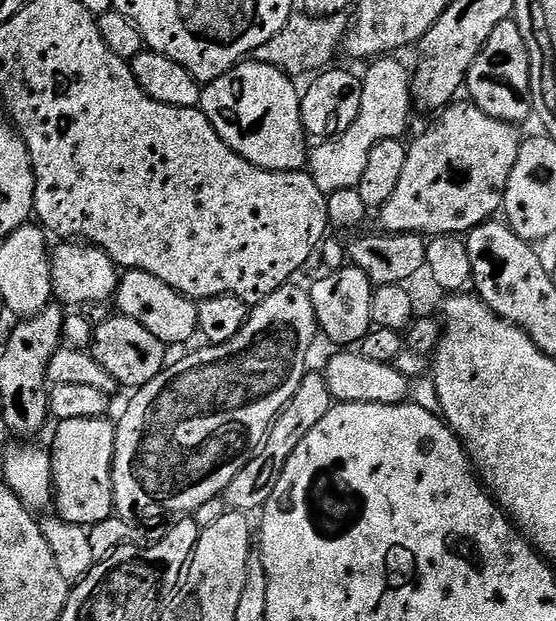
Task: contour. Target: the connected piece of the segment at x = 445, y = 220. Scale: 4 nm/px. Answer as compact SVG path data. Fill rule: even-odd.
M460 103L449 104L439 113L440 121L433 128L426 129L413 144L407 145L408 157L402 170L402 178L398 178L394 194L390 194L390 198L378 212L380 224L384 227L381 229L385 233L467 234L482 222L493 219L501 211L510 170L514 170L514 162L518 162L518 150L522 143L521 129L515 124L490 118L490 114L483 112L474 103Z

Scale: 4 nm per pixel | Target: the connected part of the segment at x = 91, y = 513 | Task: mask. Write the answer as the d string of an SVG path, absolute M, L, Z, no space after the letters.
M102 416L70 418L55 425L56 437L50 447L54 508L66 523L91 526L113 519L116 503L112 459L116 449L116 424L110 421Z

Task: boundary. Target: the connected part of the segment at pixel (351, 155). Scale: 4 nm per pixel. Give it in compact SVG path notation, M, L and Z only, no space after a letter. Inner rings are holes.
M385 54L373 59L362 72L362 106L358 118L342 135L331 140L319 141L309 151L306 171L318 182L318 190L326 194L347 194L359 189L362 174L366 171L366 162L370 159L370 150L378 142L399 140L408 128L408 119L414 113L412 99L413 73L395 55Z

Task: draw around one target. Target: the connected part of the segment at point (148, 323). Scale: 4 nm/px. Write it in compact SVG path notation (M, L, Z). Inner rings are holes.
M133 268L125 271L116 288L114 304L117 304L119 315L138 322L138 326L146 326L154 338L158 338L165 346L184 344L192 335L197 335L198 322L197 301L174 290L162 278L154 278L154 274L146 274Z

